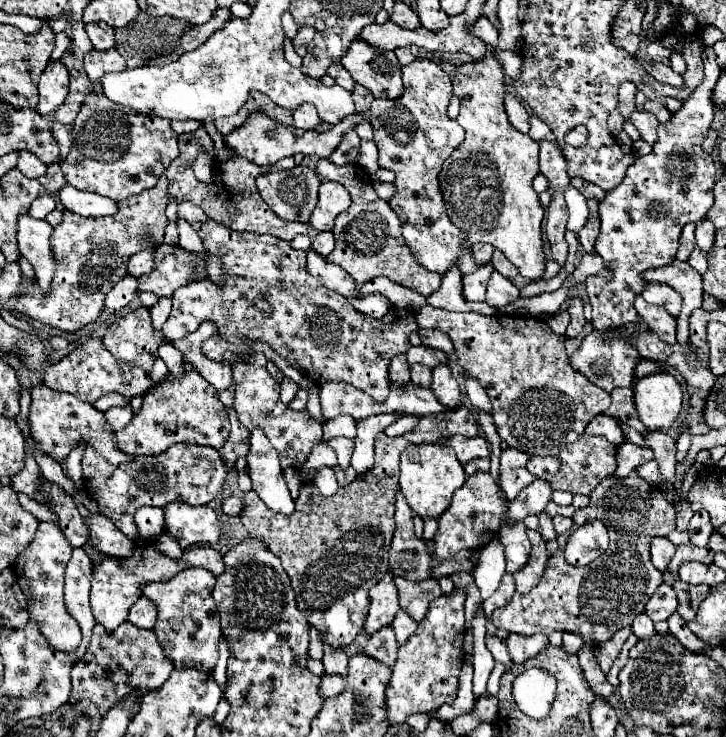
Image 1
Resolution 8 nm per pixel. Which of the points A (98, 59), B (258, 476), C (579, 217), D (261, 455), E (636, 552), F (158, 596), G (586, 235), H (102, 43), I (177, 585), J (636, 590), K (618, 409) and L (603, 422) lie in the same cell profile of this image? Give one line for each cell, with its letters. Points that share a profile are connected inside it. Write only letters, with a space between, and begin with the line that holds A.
A
B D
C
E J
F I
G
H
K
L

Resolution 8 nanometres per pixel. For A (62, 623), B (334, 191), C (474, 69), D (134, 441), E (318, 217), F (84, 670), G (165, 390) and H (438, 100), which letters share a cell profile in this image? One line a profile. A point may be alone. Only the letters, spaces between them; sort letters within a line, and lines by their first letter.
A
B E
C
D G
F
H

